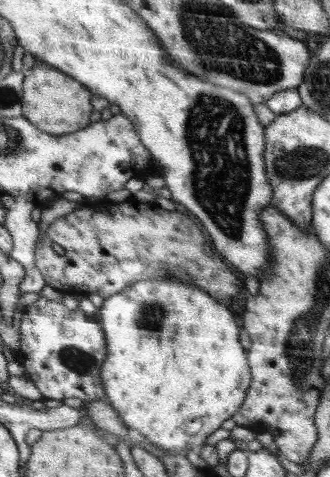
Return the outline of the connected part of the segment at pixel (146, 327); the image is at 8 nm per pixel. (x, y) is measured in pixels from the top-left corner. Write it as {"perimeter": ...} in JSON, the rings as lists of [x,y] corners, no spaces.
{"perimeter":[[[163,277],[162,279],[145,279],[144,281],[134,283],[132,286],[126,287],[116,295],[112,295],[105,299],[101,308],[99,308],[99,323],[101,327],[106,327],[105,340],[110,343],[110,359],[106,360],[106,367],[102,368],[101,379],[106,379],[106,397],[110,401],[110,406],[116,410],[121,422],[130,430],[138,430],[148,441],[152,441],[156,447],[166,449],[172,452],[185,453],[189,449],[199,448],[204,441],[222,427],[222,423],[236,414],[241,406],[244,405],[245,397],[248,394],[250,383],[250,369],[246,361],[246,351],[240,345],[240,329],[236,329],[236,321],[234,315],[230,315],[230,311],[222,305],[222,302],[214,301],[210,295],[204,295],[202,291],[188,287],[181,281],[173,277]]]}

